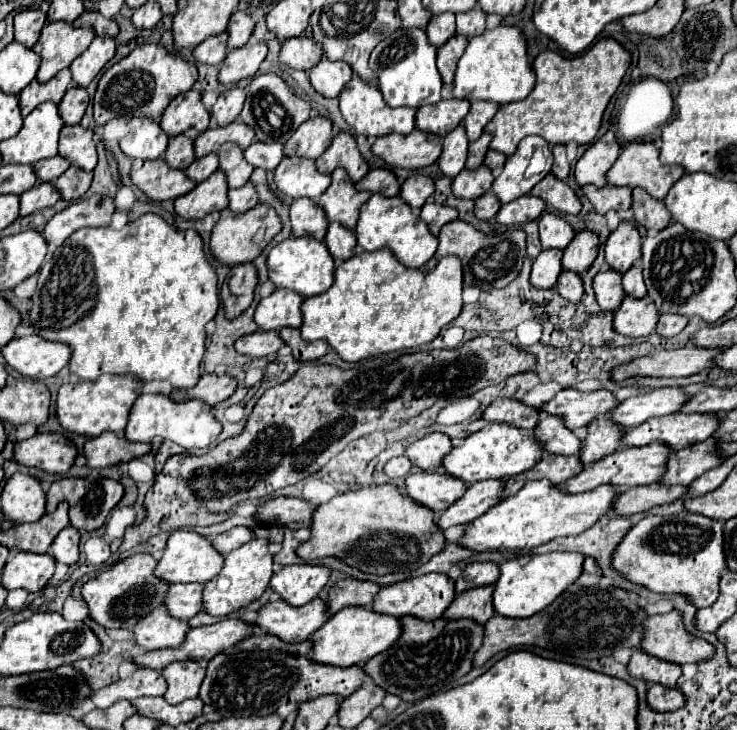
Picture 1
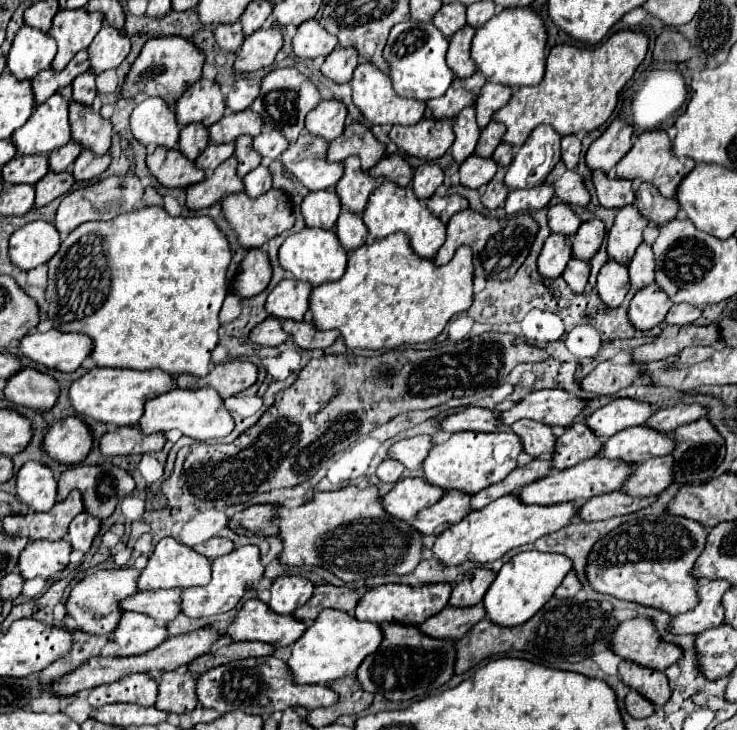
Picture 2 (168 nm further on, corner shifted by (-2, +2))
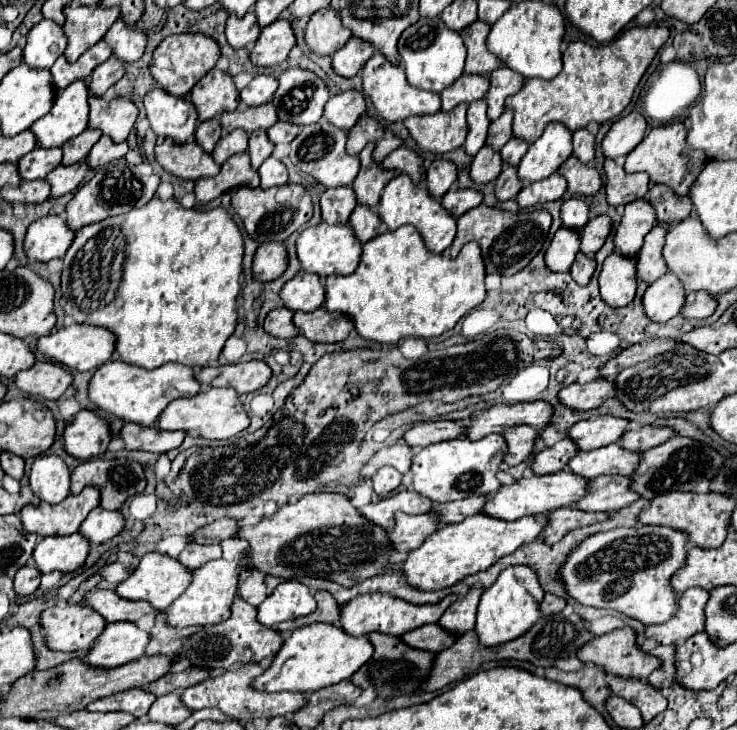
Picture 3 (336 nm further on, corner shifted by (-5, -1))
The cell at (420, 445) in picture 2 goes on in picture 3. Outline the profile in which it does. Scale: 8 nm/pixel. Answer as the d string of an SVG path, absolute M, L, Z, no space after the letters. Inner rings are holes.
M398 442L390 448L382 448L378 450L370 460L368 464L360 470L360 478L366 480L366 478L372 478L376 474L378 468L382 466L392 466L396 468L398 472L406 474L410 470L410 460L412 460L412 448L406 448L406 444Z

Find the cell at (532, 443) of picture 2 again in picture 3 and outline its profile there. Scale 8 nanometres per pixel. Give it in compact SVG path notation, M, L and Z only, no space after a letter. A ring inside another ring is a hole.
M514 426L514 428L508 428L506 432L502 432L502 436L508 444L508 450L502 460L508 466L516 466L532 454L534 440L538 438L538 432L530 426Z

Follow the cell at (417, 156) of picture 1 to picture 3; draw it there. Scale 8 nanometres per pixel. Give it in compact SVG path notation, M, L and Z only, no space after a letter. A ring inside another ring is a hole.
M458 104L452 112L440 110L430 116L410 116L404 124L420 150L434 154L452 152L464 144L468 134L466 108L468 104Z

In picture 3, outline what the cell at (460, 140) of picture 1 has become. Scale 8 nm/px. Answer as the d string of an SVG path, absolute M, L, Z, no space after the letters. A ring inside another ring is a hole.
M476 100L470 104L468 108L468 136L466 136L466 142L464 142L464 150L470 154L470 156L476 156L476 152L484 146L486 142L486 136L488 136L488 126L490 126L490 120L486 116L486 100Z

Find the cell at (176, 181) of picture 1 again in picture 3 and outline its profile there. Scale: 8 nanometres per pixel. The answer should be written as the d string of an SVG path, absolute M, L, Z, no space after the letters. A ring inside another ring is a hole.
M164 138L156 146L156 160L172 174L198 180L202 176L214 176L220 166L212 160L210 154L206 154L194 140L186 144L176 144L174 140Z

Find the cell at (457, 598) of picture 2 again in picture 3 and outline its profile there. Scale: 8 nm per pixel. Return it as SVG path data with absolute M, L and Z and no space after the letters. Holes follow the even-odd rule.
M470 590L464 598L456 600L440 618L438 624L442 624L442 628L454 636L462 636L470 630L474 630L476 624L476 606L480 602L482 590Z

